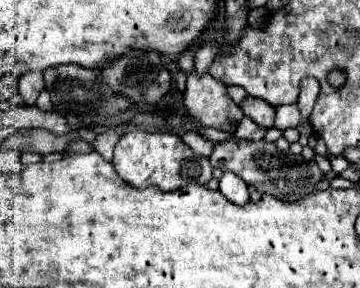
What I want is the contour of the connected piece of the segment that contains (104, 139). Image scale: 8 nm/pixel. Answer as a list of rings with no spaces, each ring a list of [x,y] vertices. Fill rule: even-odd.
[[[108,130],[106,134],[98,134],[98,138],[94,140],[94,150],[98,152],[98,154],[102,154],[104,156],[104,160],[112,160],[112,150],[114,150],[114,146],[116,146],[116,142],[118,142],[118,134],[114,132],[114,130]]]

